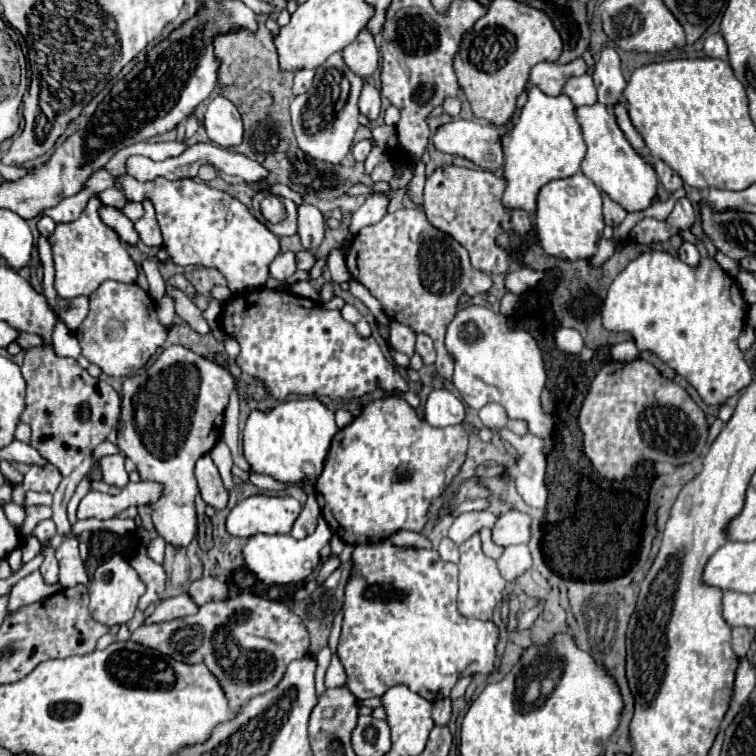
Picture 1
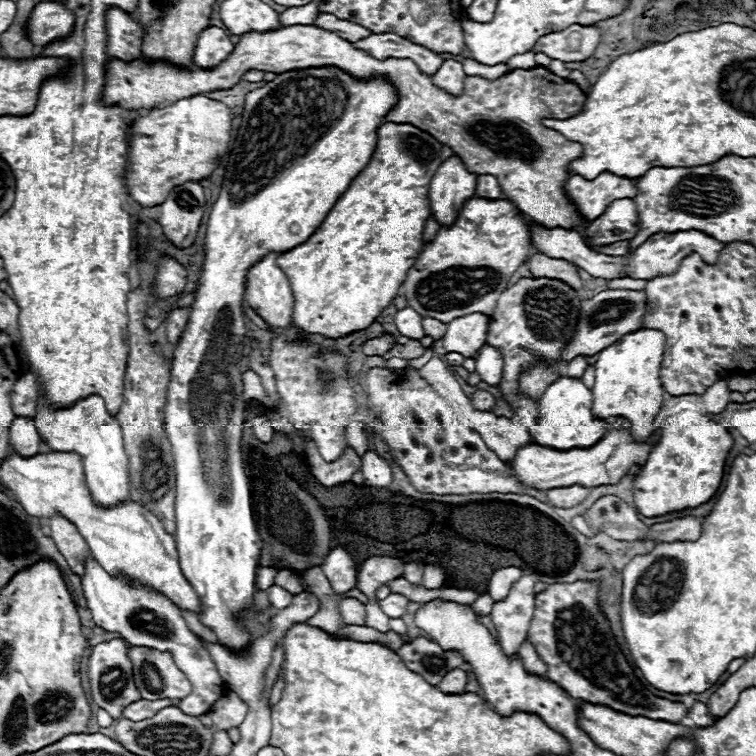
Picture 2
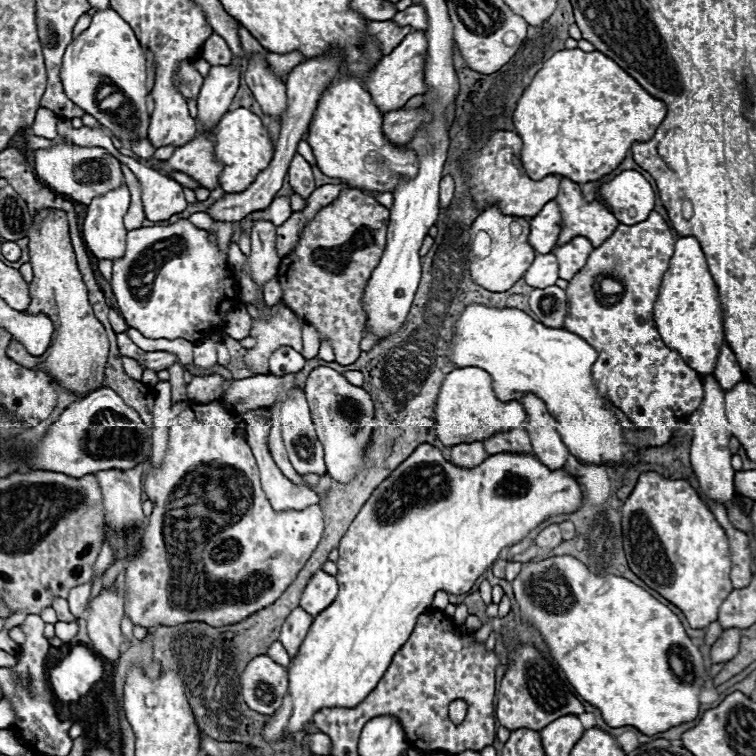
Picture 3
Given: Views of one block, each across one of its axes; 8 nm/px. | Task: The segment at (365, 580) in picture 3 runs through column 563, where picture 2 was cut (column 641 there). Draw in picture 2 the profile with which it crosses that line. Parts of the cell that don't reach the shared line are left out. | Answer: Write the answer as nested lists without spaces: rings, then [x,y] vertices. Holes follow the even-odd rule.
[[[694,410],[670,416],[662,426],[658,444],[652,448],[642,470],[634,476],[632,492],[636,510],[646,518],[656,518],[668,512],[698,508],[708,502],[722,484],[730,448],[732,436],[728,428],[712,422],[708,416]]]

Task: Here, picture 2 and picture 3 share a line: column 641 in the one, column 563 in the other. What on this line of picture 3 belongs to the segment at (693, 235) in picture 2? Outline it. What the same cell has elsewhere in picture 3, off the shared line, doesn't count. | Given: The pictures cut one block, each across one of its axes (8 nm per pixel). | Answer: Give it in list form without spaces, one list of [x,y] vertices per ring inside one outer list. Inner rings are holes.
[[[576,236],[568,244],[556,248],[554,254],[556,254],[558,264],[560,264],[560,278],[572,280],[574,274],[586,264],[592,250],[594,250],[594,246],[584,236]]]

